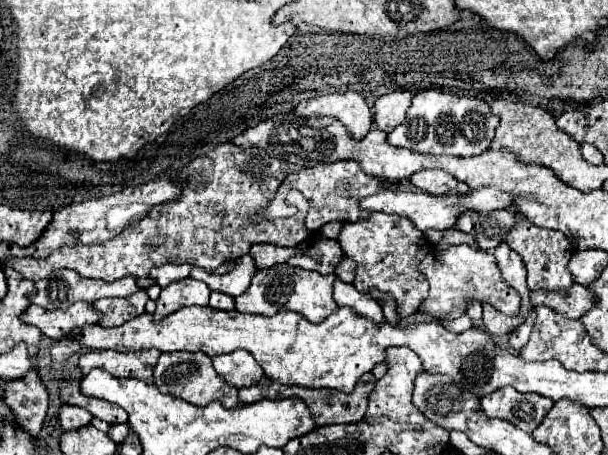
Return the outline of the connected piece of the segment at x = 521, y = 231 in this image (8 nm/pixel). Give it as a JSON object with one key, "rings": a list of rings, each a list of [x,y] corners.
{"rings":[[[515,214],[515,216],[517,216],[517,222],[507,238],[507,244],[525,262],[529,290],[533,290],[533,292],[537,292],[537,290],[567,292],[569,286],[573,286],[573,274],[569,274],[569,254],[573,254],[573,244],[569,242],[569,238],[557,230],[533,226],[521,214]]]}

